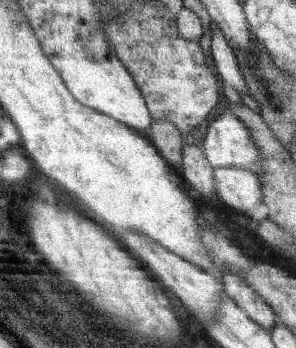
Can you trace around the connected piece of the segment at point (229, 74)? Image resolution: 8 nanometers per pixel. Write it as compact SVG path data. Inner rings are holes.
M214 20L210 22L210 30L212 36L210 49L213 58L216 59L216 68L220 71L220 77L239 93L247 94L246 82L244 82L244 77L242 77L238 69L233 49L230 47L218 23Z

